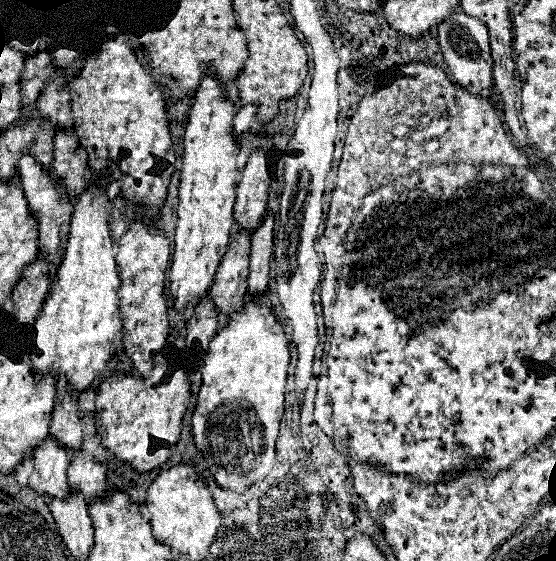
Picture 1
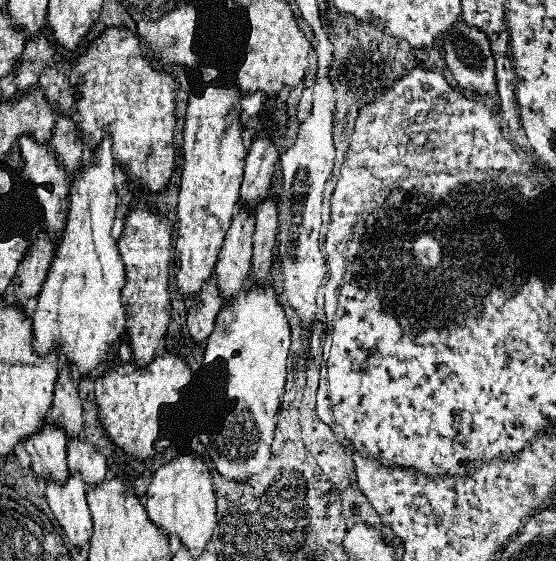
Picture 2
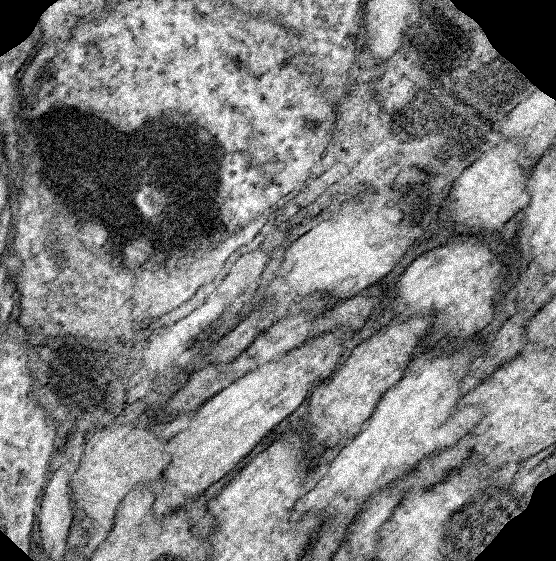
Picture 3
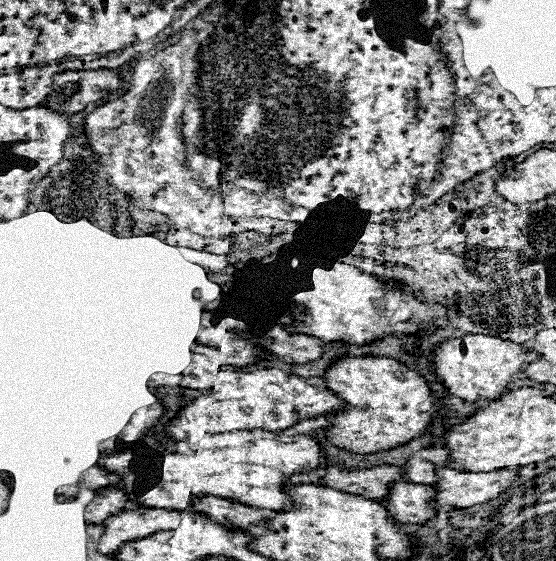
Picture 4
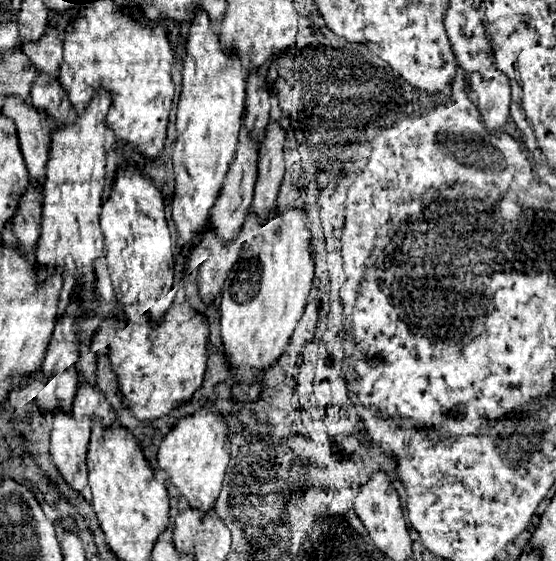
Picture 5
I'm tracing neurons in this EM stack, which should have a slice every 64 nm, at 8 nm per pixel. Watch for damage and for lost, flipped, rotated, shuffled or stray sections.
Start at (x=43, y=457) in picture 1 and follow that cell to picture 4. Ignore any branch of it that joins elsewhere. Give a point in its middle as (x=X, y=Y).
(x=405, y=502)

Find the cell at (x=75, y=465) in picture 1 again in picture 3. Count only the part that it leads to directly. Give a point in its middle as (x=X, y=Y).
(x=532, y=293)

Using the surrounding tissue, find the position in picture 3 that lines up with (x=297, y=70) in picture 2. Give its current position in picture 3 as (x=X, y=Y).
(x=121, y=423)

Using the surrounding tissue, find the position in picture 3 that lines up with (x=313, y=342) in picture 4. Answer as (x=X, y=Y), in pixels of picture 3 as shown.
(x=354, y=303)

